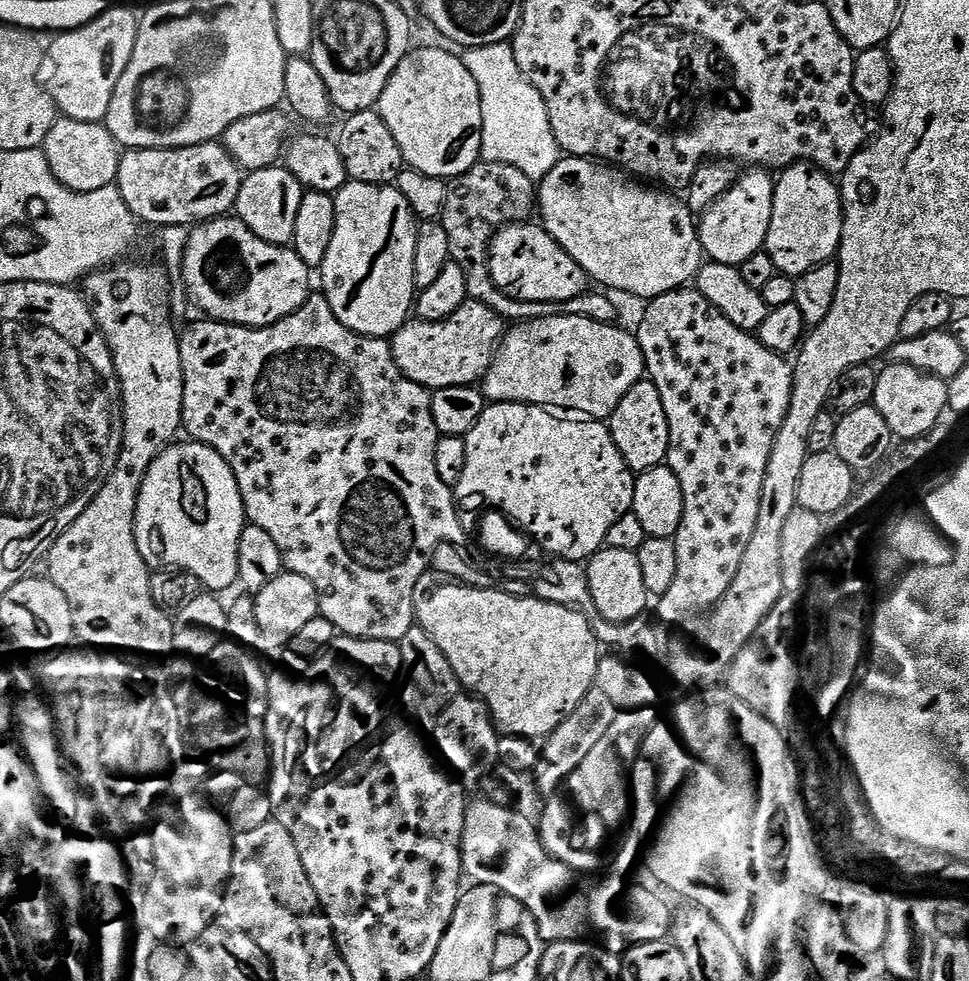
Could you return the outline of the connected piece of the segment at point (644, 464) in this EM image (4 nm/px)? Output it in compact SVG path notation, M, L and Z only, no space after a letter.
M645 378L639 380L618 402L614 414L607 421L612 431L614 442L628 463L633 473L639 474L651 468L661 467L668 458L670 442L670 426L666 422L666 410L662 406L662 394L658 394L658 386Z

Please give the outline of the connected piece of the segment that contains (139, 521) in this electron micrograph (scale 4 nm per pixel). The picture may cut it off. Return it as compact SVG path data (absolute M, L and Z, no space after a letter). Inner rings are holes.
M173 442L163 448L144 474L136 502L136 541L149 566L181 568L194 574L209 593L221 594L240 579L238 542L246 523L242 494L227 460L210 446Z

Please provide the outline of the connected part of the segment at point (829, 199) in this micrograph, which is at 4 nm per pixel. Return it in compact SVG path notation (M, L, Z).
M807 162L790 165L783 169L779 176L775 181L774 210L770 218L770 230L766 234L764 248L770 254L777 273L795 278L814 270L814 266L825 264L839 253L842 222L844 221L844 203L840 201L837 181L829 173L820 168L814 168Z

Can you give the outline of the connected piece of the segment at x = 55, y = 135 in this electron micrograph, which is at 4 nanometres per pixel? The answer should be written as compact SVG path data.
M57 118L54 126L50 126L50 134L46 134L42 151L54 178L58 178L58 182L70 190L102 190L102 186L110 186L116 182L122 148L103 123Z

